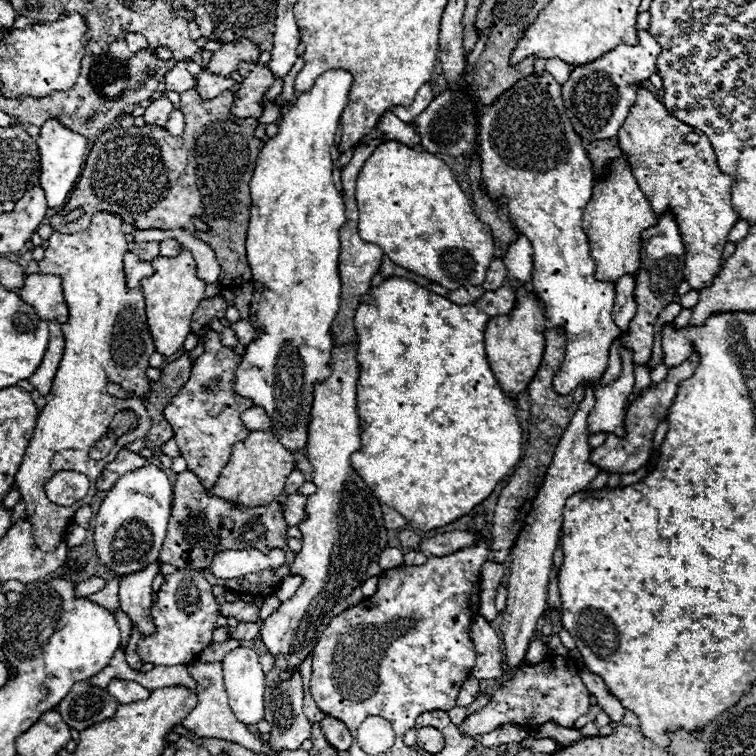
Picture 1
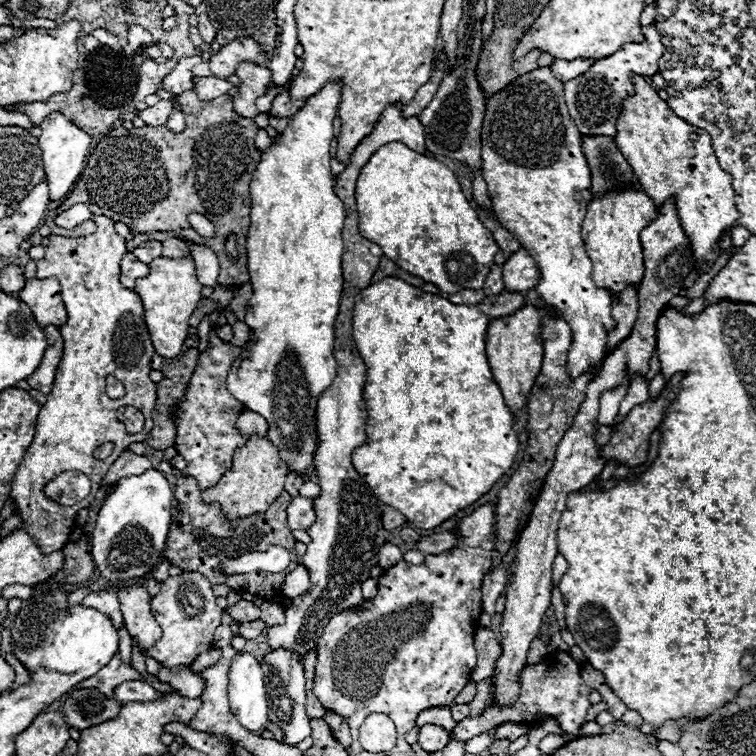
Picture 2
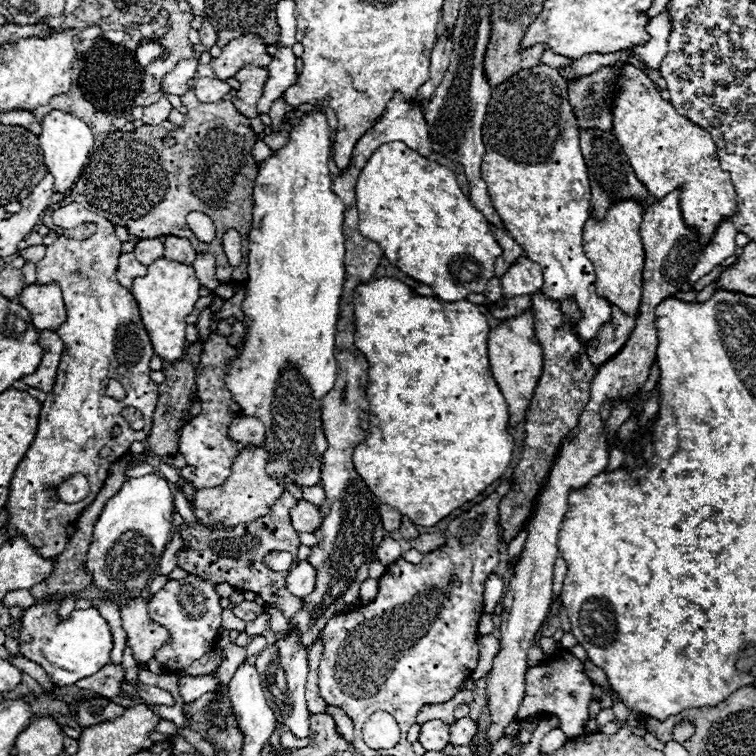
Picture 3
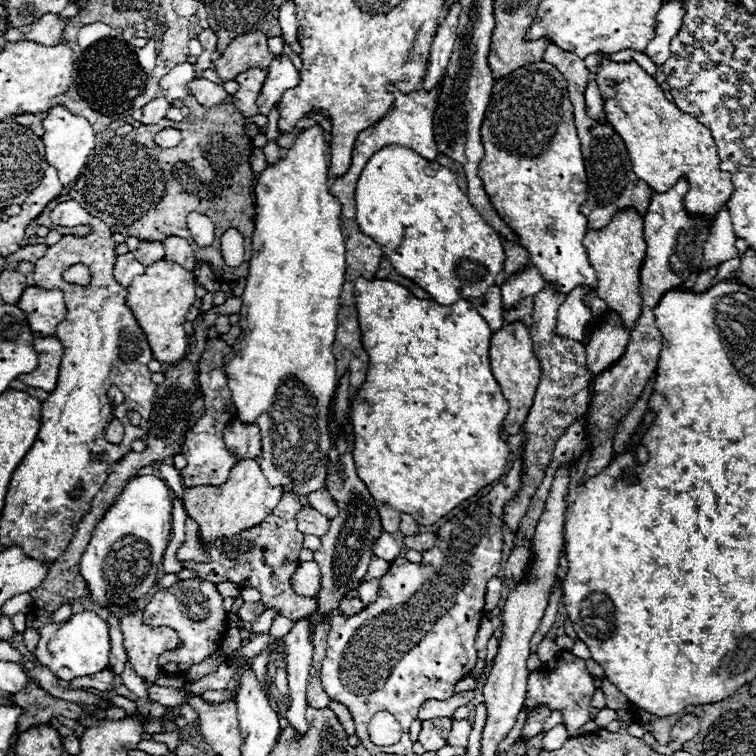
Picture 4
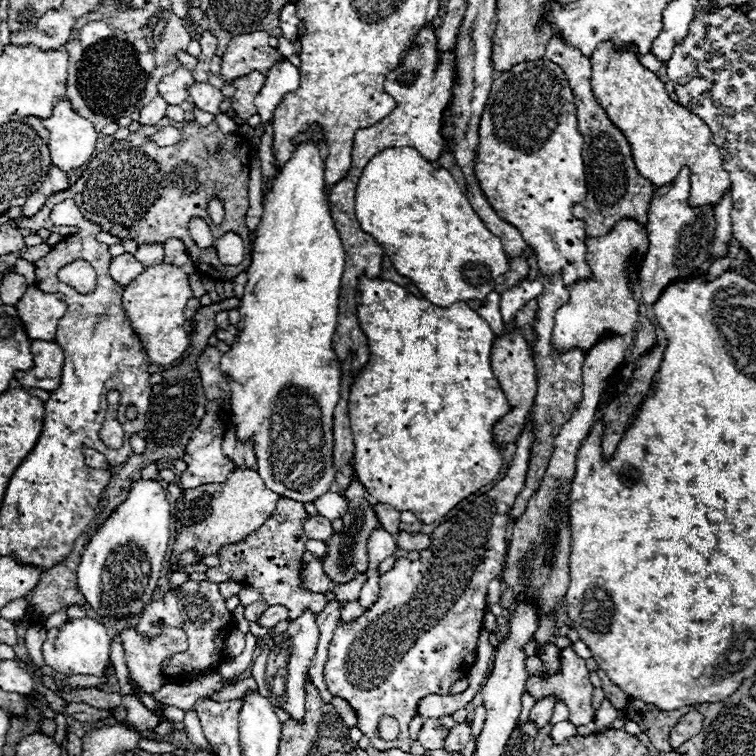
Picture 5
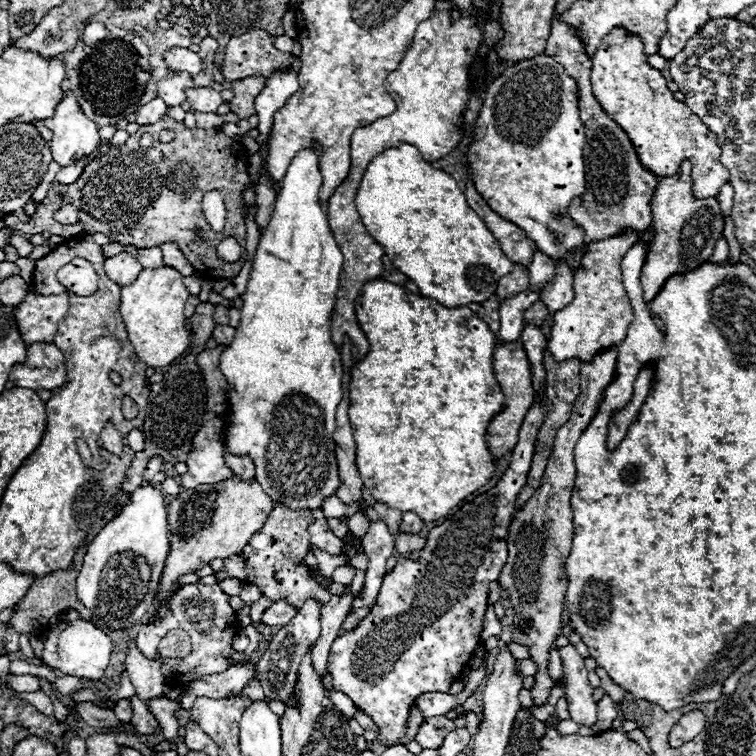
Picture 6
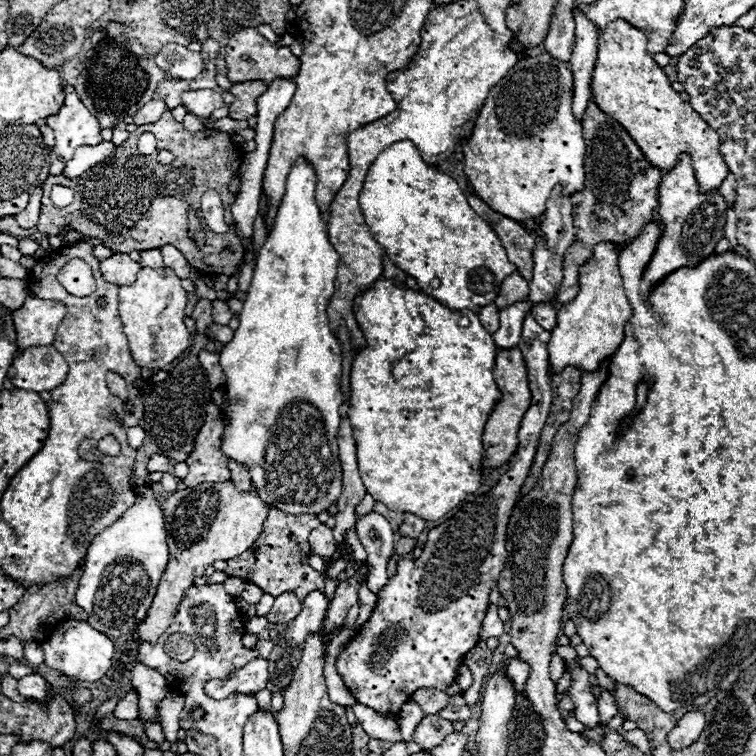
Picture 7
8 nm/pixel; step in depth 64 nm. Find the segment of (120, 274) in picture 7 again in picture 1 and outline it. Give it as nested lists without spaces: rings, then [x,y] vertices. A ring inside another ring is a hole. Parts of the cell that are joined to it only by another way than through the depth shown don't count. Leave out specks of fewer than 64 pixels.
[[[126,252],[124,254],[124,272],[126,272],[126,284],[128,288],[140,288],[140,280],[154,274],[154,268],[150,262],[140,260],[136,254]]]

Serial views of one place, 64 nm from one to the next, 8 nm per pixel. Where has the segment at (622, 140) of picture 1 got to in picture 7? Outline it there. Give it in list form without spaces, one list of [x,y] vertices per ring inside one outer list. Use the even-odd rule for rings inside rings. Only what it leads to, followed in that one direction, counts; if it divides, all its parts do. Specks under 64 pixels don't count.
[[[616,20],[604,30],[604,34],[598,38],[598,56],[596,56],[596,62],[594,62],[594,76],[592,76],[594,100],[604,114],[618,120],[618,124],[622,124],[622,128],[630,132],[630,136],[638,144],[638,148],[644,152],[644,158],[654,168],[660,168],[662,172],[668,172],[676,166],[678,156],[682,152],[688,152],[694,160],[694,176],[696,176],[696,182],[698,182],[698,190],[702,194],[706,194],[706,192],[718,188],[724,182],[724,178],[728,176],[728,168],[726,168],[726,164],[722,160],[722,154],[720,154],[720,136],[690,108],[688,102],[684,102],[678,96],[678,92],[672,90],[668,76],[652,60],[652,56],[648,56],[646,42],[648,42],[646,36],[640,30],[632,28],[624,20]]]

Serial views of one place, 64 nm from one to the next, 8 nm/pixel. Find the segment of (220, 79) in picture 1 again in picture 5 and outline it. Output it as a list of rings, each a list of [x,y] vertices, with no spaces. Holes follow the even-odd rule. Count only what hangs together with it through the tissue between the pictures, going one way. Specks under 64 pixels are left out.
[[[194,82],[192,86],[188,86],[188,96],[192,98],[192,102],[194,102],[200,110],[212,112],[212,114],[218,112],[220,102],[224,100],[222,90],[210,86],[208,82]]]

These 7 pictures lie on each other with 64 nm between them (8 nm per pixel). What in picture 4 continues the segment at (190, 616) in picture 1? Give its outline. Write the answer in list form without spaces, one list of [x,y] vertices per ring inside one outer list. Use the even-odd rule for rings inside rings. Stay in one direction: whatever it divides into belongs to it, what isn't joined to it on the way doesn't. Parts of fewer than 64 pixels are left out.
[[[190,578],[180,580],[166,590],[158,590],[152,600],[144,608],[144,622],[156,626],[168,626],[178,632],[182,646],[176,650],[168,650],[158,658],[158,664],[166,674],[184,674],[192,664],[200,664],[204,658],[212,656],[220,644],[224,634],[226,610],[222,608],[222,596],[216,590],[216,584]]]

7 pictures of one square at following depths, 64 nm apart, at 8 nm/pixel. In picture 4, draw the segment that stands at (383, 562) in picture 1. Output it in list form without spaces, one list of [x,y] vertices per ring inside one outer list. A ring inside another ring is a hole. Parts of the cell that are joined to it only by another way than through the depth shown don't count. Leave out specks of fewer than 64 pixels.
[[[382,532],[382,536],[380,536],[380,542],[376,542],[374,544],[374,548],[372,548],[372,552],[374,552],[374,556],[378,556],[378,558],[384,558],[384,560],[394,560],[394,558],[398,558],[400,556],[400,544],[388,534],[388,532]]]

